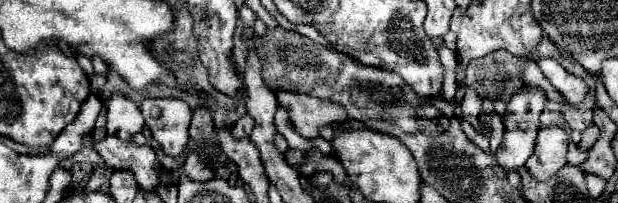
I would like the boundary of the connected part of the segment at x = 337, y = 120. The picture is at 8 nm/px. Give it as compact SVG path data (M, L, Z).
M277 92L277 100L289 112L289 120L303 138L319 138L321 126L341 124L349 120L349 114L331 100L293 92Z

